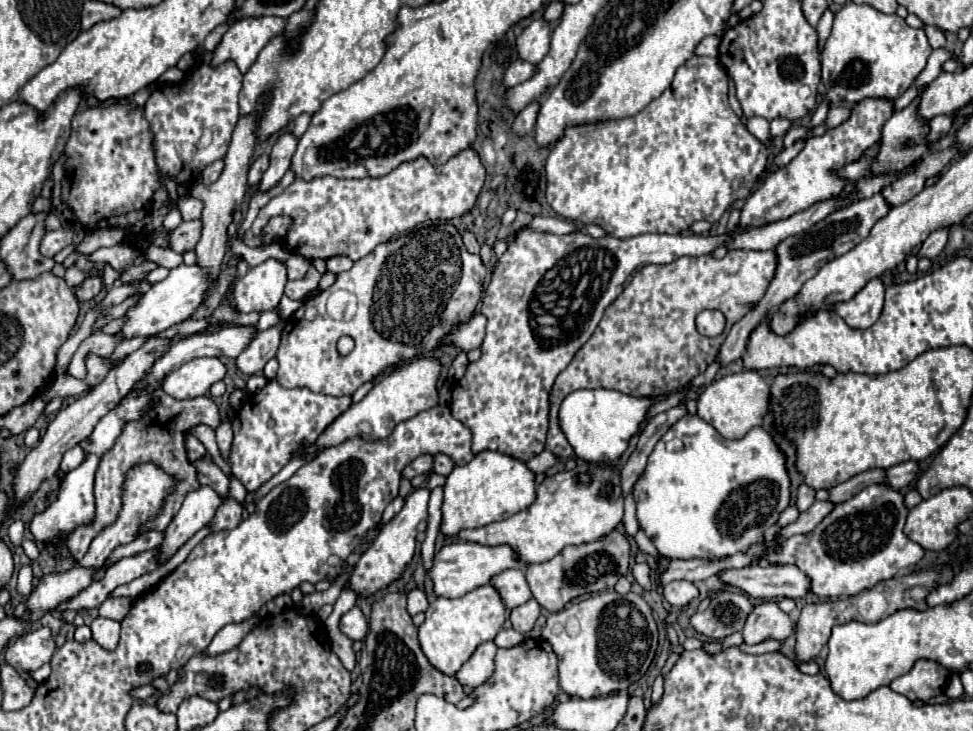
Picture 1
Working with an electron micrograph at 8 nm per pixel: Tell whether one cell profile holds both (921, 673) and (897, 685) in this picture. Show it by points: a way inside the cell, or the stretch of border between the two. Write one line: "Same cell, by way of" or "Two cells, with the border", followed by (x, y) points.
Same cell, by way of (911, 680)

